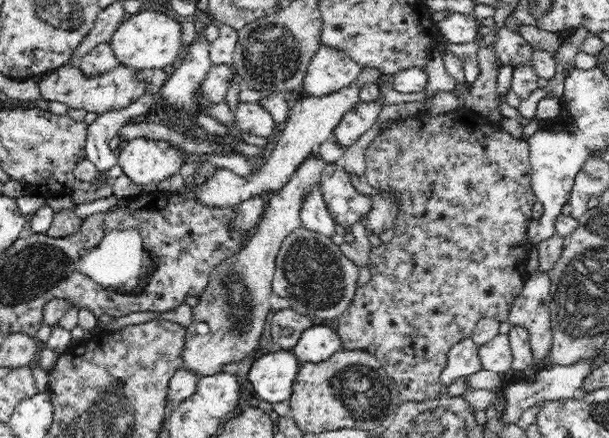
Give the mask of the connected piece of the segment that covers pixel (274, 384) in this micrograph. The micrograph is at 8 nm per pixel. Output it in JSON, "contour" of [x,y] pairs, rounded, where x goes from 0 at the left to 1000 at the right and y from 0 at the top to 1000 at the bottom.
{"contour":[[[476,799],[440,804],[414,829],[407,868],[430,913],[447,922],[471,916],[481,902],[494,831]]]}

